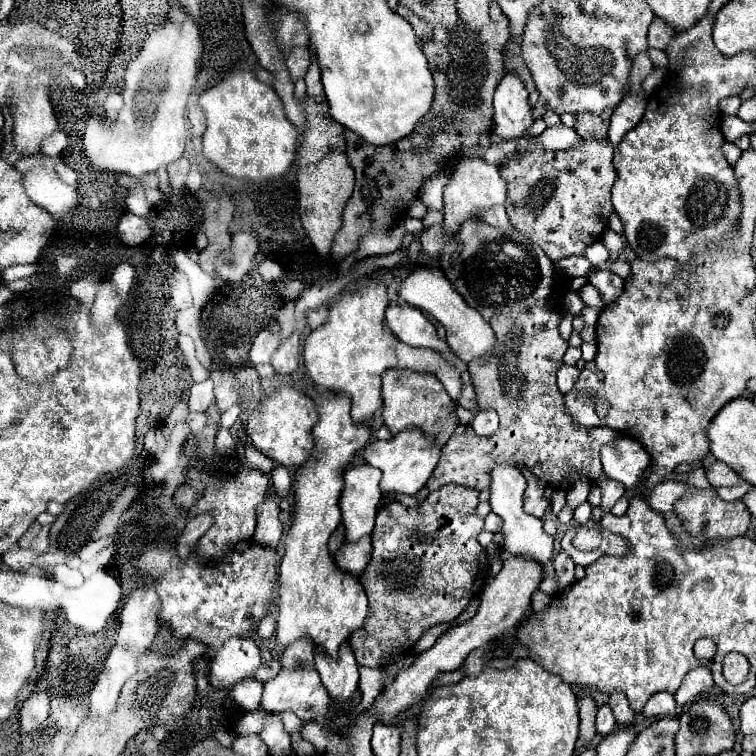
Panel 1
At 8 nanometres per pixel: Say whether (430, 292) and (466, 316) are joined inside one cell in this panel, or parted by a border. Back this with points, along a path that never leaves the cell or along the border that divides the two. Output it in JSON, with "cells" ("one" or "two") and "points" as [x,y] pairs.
{"cells":"one","points":[[446,303]]}

